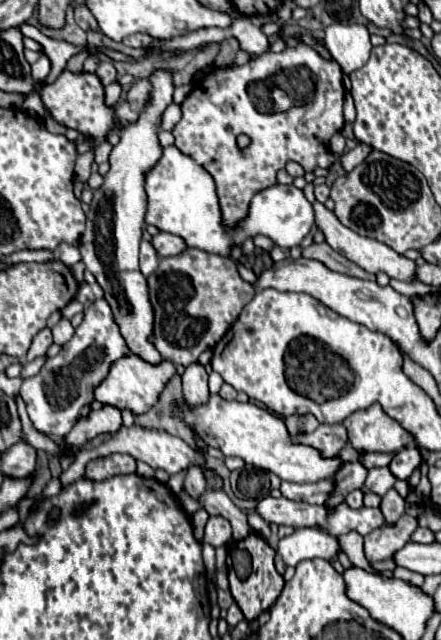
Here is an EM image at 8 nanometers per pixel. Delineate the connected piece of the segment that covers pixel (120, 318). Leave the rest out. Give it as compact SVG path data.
M154 70L150 74L150 98L144 104L136 122L126 122L120 126L120 142L110 152L110 170L104 174L104 182L100 188L92 190L94 198L90 202L90 210L86 212L86 232L80 240L80 254L84 256L84 266L90 270L104 290L104 298L108 300L116 324L120 326L120 334L124 334L124 342L128 342L128 350L134 356L144 358L144 362L156 366L162 362L160 352L150 342L154 330L154 314L152 304L148 302L148 282L140 272L138 250L144 230L144 216L148 198L144 194L144 182L148 170L156 166L162 154L162 146L158 140L158 130L162 122L164 110L173 102L174 80L170 70Z

